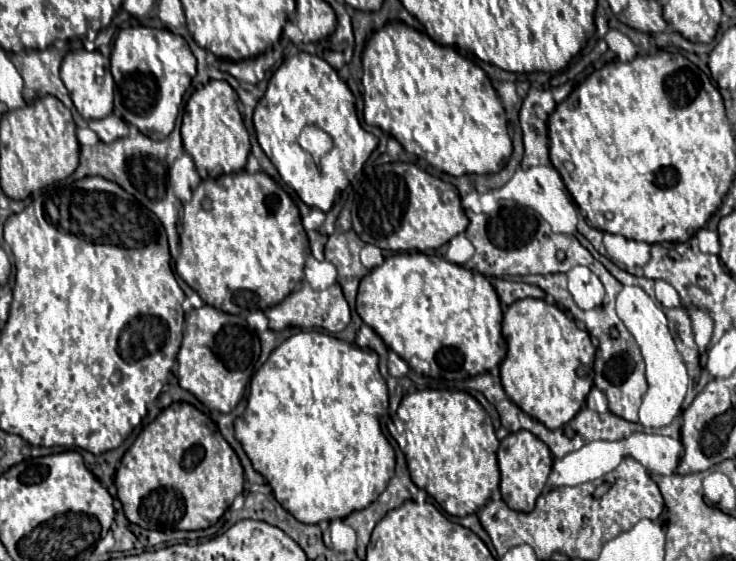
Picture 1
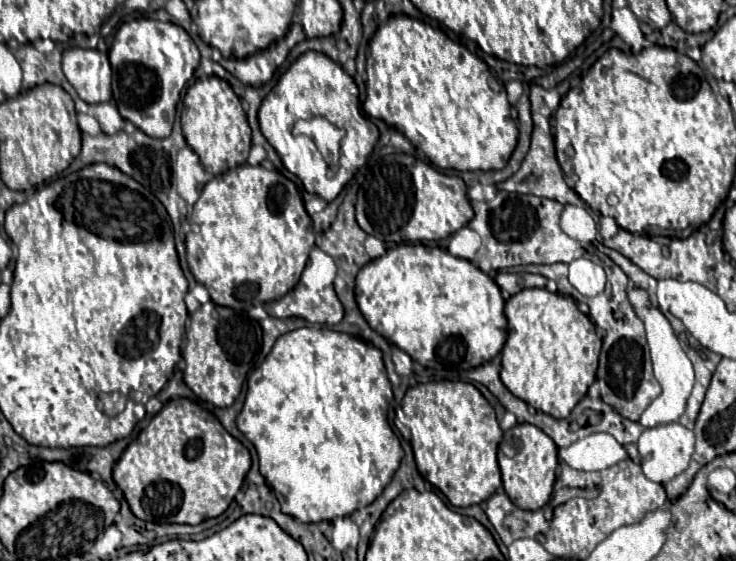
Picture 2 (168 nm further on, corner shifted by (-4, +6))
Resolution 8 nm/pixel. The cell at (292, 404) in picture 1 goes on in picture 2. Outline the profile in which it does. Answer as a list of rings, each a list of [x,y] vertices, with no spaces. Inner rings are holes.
[[[297,328],[293,332],[283,334],[265,362],[253,370],[247,378],[247,398],[243,404],[243,410],[237,416],[237,428],[247,436],[247,440],[255,446],[259,454],[259,466],[261,466],[261,476],[267,480],[267,484],[273,488],[277,494],[277,500],[281,504],[281,512],[299,520],[299,522],[321,522],[321,520],[333,520],[339,516],[349,516],[361,506],[371,504],[381,490],[389,484],[391,476],[399,468],[399,462],[403,458],[403,448],[401,442],[395,438],[391,426],[387,424],[387,410],[389,402],[393,398],[393,391],[390,381],[387,380],[387,372],[383,366],[383,356],[381,350],[377,350],[373,344],[365,344],[359,338],[353,338],[343,332],[335,332],[329,328]]]

